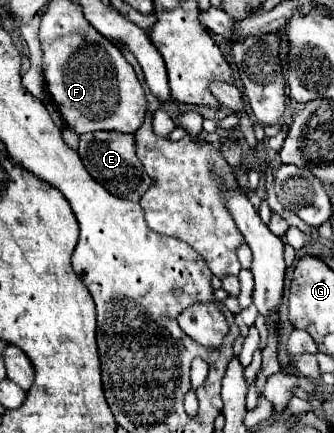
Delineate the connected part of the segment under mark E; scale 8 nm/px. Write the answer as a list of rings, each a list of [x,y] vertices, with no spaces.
[[[94,131],[80,135],[80,147],[78,155],[88,169],[88,173],[112,195],[120,199],[140,201],[140,197],[150,187],[150,177],[146,175],[140,159],[134,151],[134,135],[116,135],[116,131]]]

